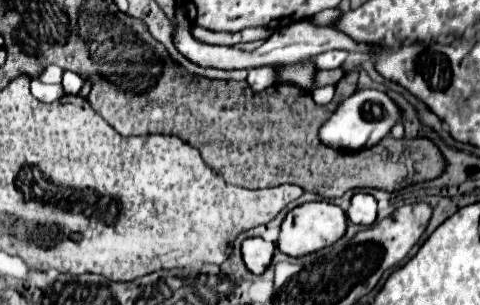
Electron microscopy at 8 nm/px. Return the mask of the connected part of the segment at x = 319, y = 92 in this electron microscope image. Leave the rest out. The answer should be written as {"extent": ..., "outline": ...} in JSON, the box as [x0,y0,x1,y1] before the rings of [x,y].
{"extent":[312,85,334,105],"outline":[[[326,85],[326,87],[318,87],[312,91],[312,97],[318,105],[324,105],[324,103],[330,103],[332,97],[334,97],[334,87],[332,85]]]}

